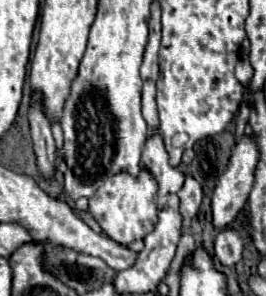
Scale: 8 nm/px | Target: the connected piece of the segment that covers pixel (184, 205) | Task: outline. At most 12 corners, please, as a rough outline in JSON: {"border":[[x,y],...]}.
{"border":[[186,175],[178,191],[180,215],[194,217],[202,203],[202,187]]}

